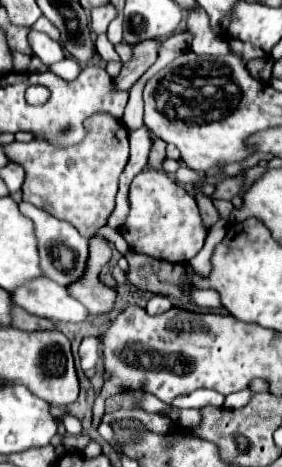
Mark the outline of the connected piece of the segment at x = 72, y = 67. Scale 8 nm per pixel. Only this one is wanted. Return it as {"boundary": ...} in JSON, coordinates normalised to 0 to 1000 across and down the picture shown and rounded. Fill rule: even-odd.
{"boundary":[[[227,124],[227,128],[199,133],[199,137],[177,137],[170,150],[184,150],[191,158],[206,158],[227,171],[255,171],[255,167],[270,167],[284,158],[284,141],[277,141],[277,133],[262,124]]]}

